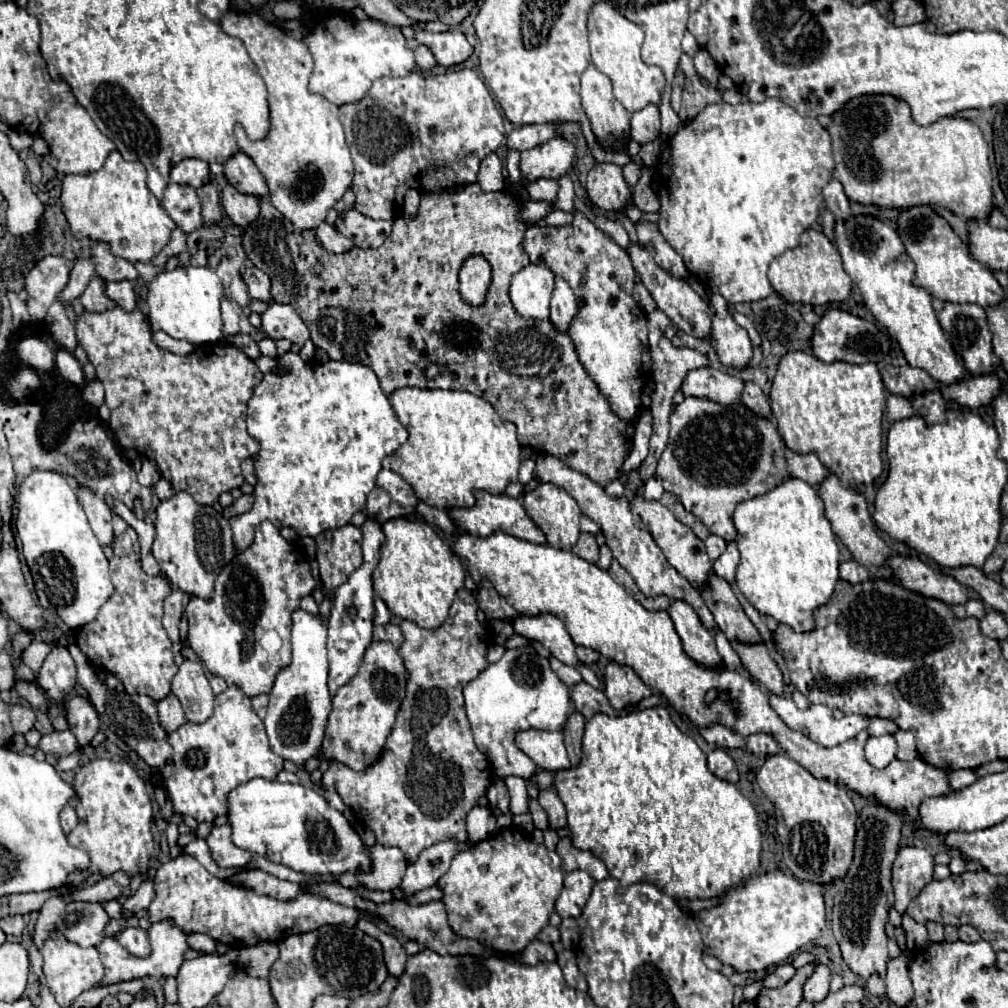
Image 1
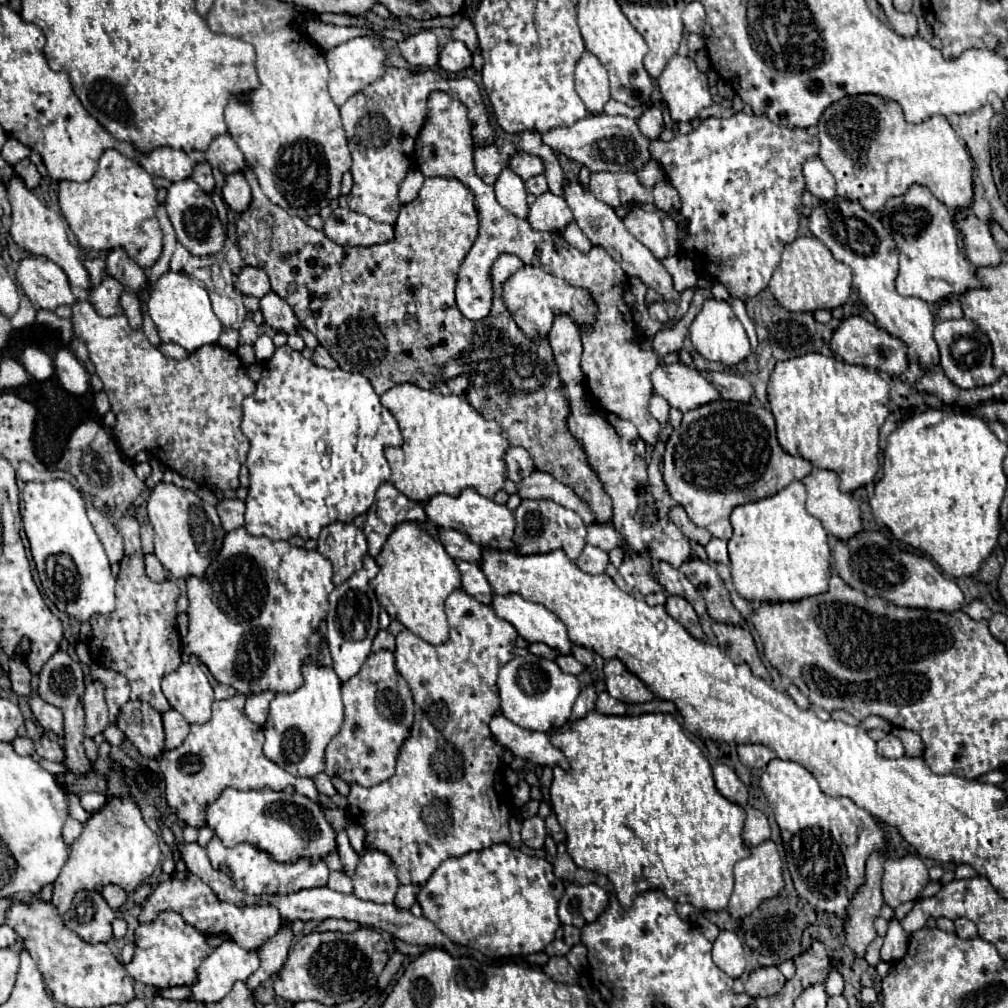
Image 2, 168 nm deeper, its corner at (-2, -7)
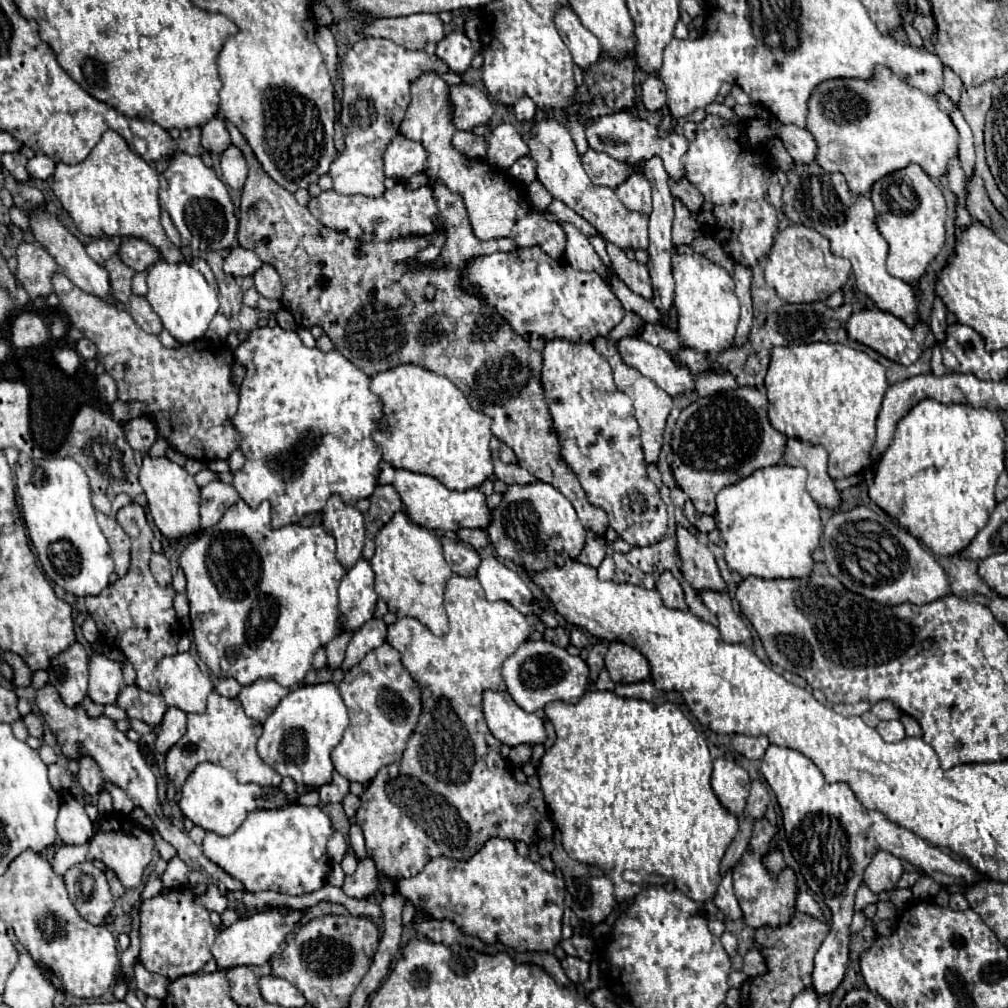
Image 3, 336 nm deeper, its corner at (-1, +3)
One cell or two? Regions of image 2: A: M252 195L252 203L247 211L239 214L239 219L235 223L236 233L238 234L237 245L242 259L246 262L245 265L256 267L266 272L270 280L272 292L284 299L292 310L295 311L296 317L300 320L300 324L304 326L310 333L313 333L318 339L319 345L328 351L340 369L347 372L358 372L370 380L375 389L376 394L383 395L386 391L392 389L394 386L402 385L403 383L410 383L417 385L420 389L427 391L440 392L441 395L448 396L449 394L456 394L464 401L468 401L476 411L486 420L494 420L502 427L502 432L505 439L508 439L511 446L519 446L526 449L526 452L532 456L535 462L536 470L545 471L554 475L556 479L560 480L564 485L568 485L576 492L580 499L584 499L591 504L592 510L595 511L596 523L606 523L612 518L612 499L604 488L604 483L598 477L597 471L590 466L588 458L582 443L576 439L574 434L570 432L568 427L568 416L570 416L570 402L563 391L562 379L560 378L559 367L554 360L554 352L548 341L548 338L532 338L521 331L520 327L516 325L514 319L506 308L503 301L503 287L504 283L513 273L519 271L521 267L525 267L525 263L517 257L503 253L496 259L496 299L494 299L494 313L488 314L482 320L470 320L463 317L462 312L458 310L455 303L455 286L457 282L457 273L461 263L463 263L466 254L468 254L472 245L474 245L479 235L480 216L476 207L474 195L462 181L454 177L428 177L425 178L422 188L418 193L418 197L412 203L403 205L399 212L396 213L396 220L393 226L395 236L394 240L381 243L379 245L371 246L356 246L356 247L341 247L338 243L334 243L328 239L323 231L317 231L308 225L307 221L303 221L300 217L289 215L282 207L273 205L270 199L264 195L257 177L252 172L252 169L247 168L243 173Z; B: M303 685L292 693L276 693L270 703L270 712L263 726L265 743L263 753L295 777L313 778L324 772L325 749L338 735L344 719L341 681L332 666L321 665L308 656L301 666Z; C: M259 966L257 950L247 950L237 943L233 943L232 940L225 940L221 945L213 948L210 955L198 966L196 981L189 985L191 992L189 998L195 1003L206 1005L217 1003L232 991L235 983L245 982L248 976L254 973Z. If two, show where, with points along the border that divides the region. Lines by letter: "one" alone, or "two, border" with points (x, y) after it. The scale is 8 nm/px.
A: one
B: one
C: one

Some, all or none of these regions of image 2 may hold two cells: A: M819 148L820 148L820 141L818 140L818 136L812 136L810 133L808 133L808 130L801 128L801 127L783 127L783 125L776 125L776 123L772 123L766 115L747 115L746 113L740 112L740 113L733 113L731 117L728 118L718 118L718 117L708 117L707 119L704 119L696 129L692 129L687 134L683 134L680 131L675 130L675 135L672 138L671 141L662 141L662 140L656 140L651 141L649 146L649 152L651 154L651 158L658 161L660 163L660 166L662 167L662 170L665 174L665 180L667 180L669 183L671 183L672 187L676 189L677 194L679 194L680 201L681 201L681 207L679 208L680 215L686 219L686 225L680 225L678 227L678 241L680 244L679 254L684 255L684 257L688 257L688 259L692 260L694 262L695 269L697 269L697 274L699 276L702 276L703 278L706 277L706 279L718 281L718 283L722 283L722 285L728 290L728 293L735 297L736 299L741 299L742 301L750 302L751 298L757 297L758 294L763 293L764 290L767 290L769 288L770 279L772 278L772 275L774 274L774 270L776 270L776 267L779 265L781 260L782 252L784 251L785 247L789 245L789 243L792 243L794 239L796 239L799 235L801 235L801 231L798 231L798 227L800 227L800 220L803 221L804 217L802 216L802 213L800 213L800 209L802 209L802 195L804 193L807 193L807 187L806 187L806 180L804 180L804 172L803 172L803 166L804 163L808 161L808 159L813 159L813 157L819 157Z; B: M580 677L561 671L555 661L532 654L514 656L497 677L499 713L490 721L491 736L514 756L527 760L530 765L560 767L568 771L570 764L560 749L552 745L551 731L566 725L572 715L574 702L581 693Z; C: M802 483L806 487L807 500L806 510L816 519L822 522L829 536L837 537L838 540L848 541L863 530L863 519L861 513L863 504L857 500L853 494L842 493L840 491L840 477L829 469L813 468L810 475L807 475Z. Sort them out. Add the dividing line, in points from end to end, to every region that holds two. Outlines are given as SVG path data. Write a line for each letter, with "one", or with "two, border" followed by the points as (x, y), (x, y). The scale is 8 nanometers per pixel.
A: one
B: two, border (499, 713), (520, 726), (531, 730), (540, 730), (548, 734)
C: one

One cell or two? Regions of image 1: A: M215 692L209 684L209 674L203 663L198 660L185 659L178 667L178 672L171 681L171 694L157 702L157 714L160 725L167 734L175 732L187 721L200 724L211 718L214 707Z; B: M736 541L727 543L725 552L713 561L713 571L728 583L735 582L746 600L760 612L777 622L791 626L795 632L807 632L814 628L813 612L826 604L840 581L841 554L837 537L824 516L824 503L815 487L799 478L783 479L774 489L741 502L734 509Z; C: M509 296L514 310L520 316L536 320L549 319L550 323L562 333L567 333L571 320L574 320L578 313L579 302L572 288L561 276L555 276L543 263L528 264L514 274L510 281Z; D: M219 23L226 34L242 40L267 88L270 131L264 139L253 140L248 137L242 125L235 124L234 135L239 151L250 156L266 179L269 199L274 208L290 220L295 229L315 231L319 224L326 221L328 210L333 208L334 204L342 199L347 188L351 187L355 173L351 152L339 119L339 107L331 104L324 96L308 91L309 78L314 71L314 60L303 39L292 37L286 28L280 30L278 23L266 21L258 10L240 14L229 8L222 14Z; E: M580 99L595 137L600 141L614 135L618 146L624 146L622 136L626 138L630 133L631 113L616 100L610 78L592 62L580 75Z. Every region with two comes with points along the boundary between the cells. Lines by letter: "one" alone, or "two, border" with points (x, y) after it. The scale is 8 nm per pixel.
A: two, border (171, 694), (179, 701), (187, 720)
B: two, border (736, 541), (739, 559), (734, 581)
C: two, border (555, 276), (554, 287), (548, 306), (549, 318)
D: one
E: one

